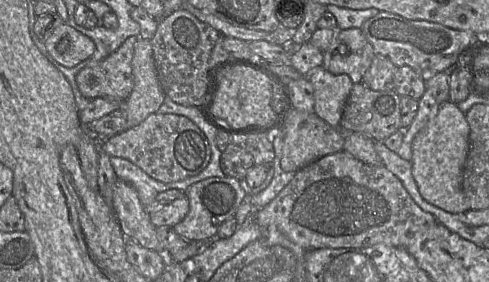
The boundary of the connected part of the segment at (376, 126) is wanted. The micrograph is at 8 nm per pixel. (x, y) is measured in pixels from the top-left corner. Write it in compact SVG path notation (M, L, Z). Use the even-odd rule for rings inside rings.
M362 82L354 84L345 103L340 126L365 134L376 142L401 129L400 96L394 91L375 91Z

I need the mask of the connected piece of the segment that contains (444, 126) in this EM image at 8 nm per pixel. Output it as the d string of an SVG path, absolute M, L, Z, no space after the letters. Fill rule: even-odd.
M450 100L439 105L433 119L412 141L412 174L422 197L430 204L452 214L470 210L462 189L462 173L469 151L470 127L465 114Z

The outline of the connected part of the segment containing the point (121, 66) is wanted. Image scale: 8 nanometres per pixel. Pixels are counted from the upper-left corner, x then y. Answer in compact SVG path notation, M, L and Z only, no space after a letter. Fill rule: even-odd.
M139 36L127 38L112 54L76 75L80 93L87 99L106 98L124 102L133 89L132 58Z

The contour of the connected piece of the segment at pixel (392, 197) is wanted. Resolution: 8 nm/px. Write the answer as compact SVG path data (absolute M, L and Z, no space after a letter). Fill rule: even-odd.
M344 150L323 156L296 171L286 187L269 204L256 211L254 220L262 230L275 227L306 251L367 248L378 244L406 249L416 234L437 223L433 215L415 203L402 182L384 165L365 164Z

